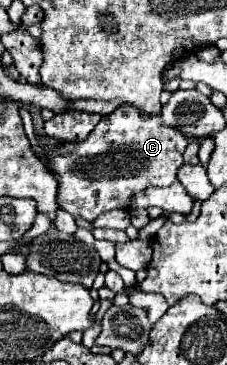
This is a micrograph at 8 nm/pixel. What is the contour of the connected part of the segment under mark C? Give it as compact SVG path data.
M122 105L102 117L84 141L64 143L60 149L48 153L50 169L58 173L60 183L58 205L86 221L94 221L98 215L114 209L124 209L136 191L176 181L176 171L184 165L182 153L186 145L188 139L174 127L162 125L160 117L142 119L136 107Z

